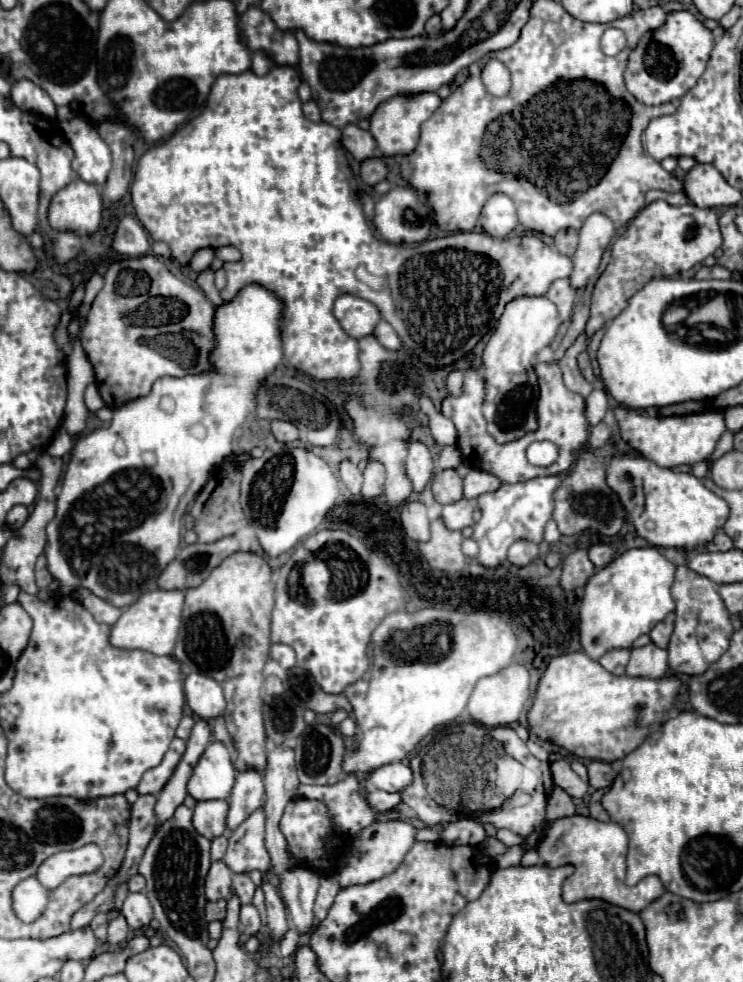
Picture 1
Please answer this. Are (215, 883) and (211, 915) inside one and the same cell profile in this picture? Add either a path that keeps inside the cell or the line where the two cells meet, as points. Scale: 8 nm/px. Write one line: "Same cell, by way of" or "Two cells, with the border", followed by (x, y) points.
Two cells, with the border (207, 902), (219, 901), (220, 899), (227, 900)

